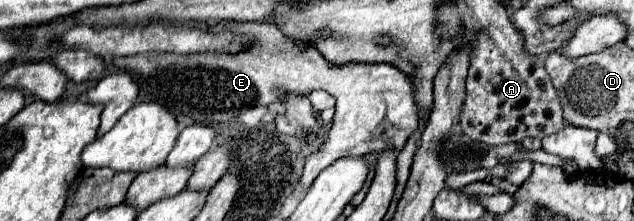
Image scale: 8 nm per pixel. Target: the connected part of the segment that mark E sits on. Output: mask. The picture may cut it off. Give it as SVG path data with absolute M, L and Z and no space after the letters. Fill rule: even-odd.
M217 22L209 28L211 32L239 32L253 36L255 42L251 42L251 48L245 46L243 50L231 54L231 52L203 52L203 54L173 54L173 52L151 52L151 54L135 54L135 56L115 56L113 66L123 72L131 72L135 82L141 88L141 94L145 94L149 100L161 102L171 112L179 112L183 116L189 116L195 124L217 124L231 120L239 110L251 108L251 106L269 106L271 102L277 102L277 88L305 94L311 90L325 90L337 100L337 112L331 122L331 128L325 136L323 146L311 154L305 162L305 170L301 176L301 186L309 188L313 180L319 176L321 170L331 166L339 158L353 158L363 156L367 152L381 152L387 146L395 146L399 152L409 136L419 128L421 120L425 118L425 112L419 108L415 100L415 84L413 78L401 72L399 68L391 64L345 64L345 66L331 66L325 62L325 58L317 52L317 48L303 48L291 42L275 24L259 24L259 22Z

